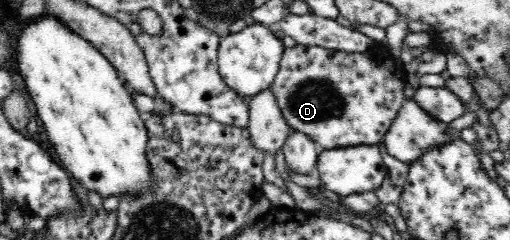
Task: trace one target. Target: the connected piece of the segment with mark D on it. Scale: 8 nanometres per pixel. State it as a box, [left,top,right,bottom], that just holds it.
[270,44,407,150]

